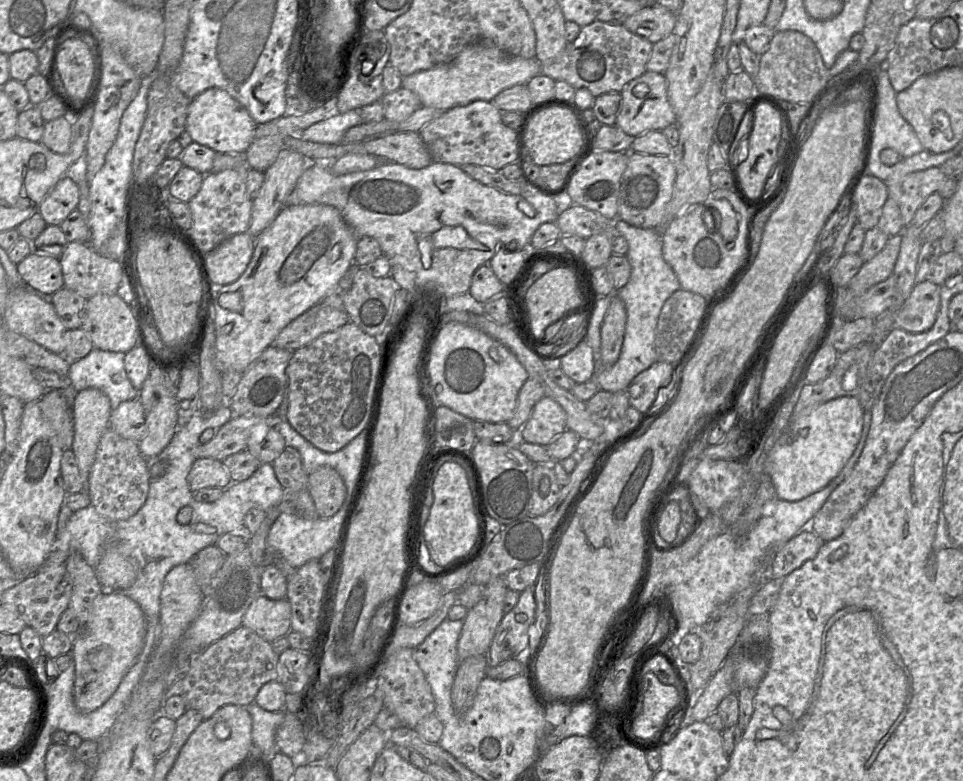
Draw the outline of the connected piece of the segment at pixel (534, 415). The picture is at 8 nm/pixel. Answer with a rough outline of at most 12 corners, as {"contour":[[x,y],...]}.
{"contour":[[543,396],[517,439],[547,445],[565,430],[565,411]]}

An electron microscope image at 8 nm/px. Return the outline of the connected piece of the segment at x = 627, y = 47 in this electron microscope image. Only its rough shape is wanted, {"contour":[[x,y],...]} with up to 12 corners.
{"contour":[[595,20],[542,72],[596,98],[645,73],[653,44]]}

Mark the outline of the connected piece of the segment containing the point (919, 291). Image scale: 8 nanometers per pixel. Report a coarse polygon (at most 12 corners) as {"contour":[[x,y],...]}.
{"contour":[[916,283],[894,314],[894,327],[929,330],[940,308],[941,285]]}

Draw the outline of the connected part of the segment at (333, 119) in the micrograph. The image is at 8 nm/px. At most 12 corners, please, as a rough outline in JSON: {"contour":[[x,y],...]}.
{"contour":[[357,109],[333,111],[303,130],[301,139],[339,144],[349,128],[361,123]]}

